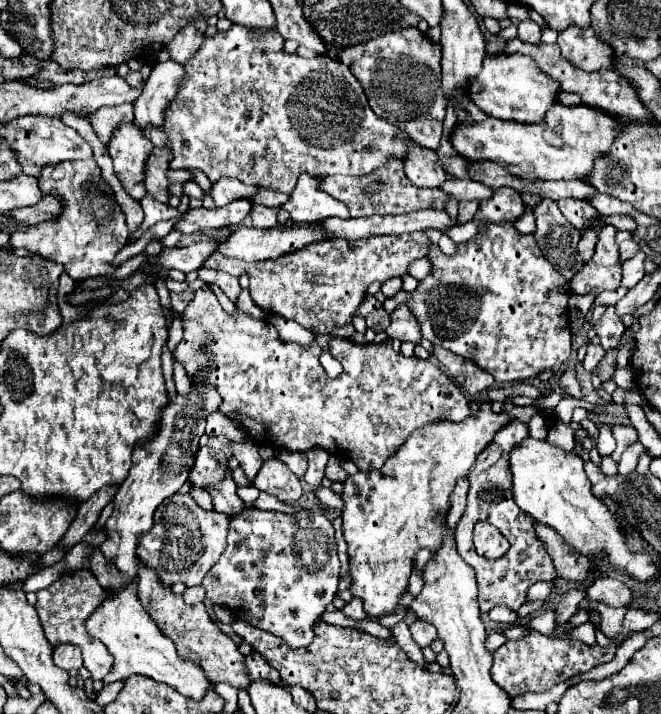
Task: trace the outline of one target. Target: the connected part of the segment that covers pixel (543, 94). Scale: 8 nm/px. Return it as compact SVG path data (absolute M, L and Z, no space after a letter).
M522 54L486 56L482 72L470 82L468 88L472 102L488 116L528 122L528 124L544 122L544 114L548 112L548 108L560 104L558 102L560 92L562 92L560 84L548 78L544 72L540 72L536 68L536 62L532 62L532 58Z

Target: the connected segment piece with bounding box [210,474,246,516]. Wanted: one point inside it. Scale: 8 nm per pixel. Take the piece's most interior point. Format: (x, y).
(226, 500)

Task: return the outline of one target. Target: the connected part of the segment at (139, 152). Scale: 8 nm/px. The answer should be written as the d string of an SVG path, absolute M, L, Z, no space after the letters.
M134 124L118 126L110 140L108 154L114 160L114 172L122 188L134 200L142 200L146 196L144 170L146 170L148 154L152 150L154 150L154 144Z

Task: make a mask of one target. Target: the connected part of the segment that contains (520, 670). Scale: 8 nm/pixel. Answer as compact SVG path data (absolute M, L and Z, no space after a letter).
M556 626L558 636L544 636L540 632L530 632L522 640L508 640L496 652L492 652L492 678L494 682L508 692L510 698L526 692L548 692L560 682L566 682L570 676L588 672L590 668L610 662L616 654L616 646L586 646L578 640L568 640L564 634L568 632L566 626Z

